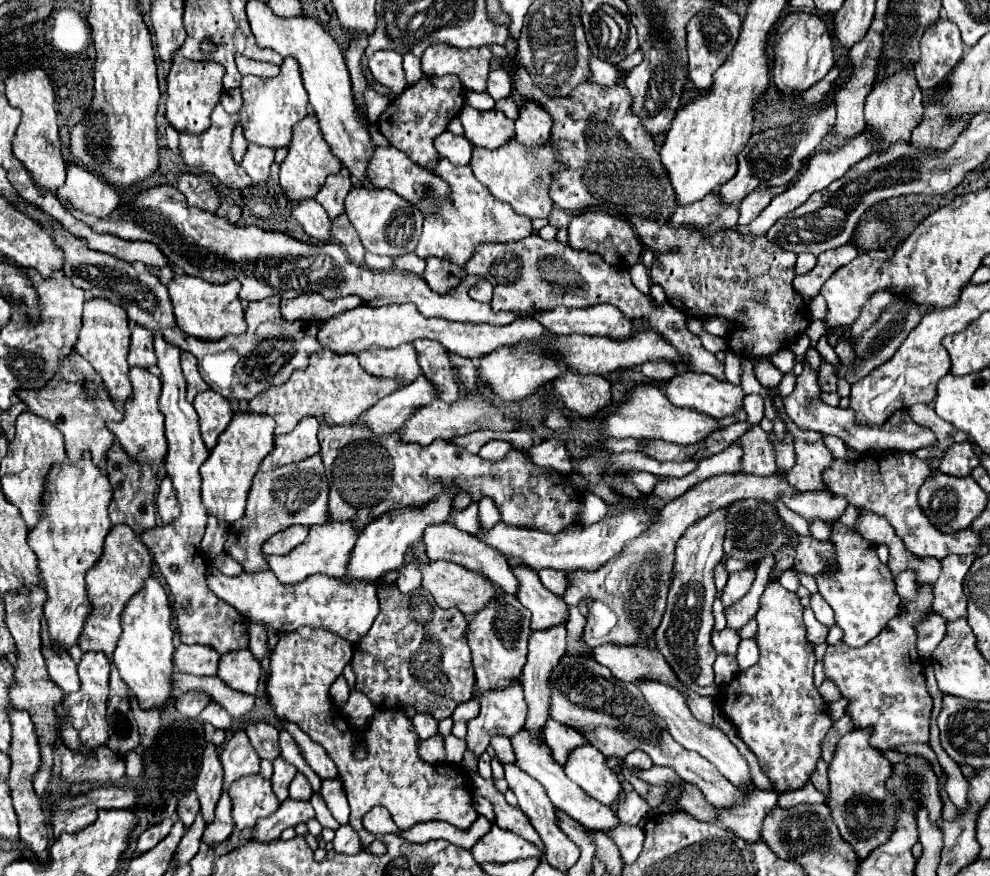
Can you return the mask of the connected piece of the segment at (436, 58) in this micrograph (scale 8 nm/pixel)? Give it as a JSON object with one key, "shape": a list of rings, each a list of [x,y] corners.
{"shape":[[[432,44],[422,54],[422,70],[426,76],[456,74],[466,90],[484,92],[490,74],[490,48],[450,48],[446,44]]]}

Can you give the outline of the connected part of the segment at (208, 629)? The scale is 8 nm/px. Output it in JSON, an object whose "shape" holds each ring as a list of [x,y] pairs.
{"shape":[[[154,338],[154,348],[158,356],[158,368],[162,370],[162,394],[160,394],[160,412],[166,420],[166,438],[168,438],[168,456],[166,472],[174,484],[178,504],[182,508],[180,518],[168,526],[154,528],[144,532],[140,540],[154,552],[154,562],[158,556],[158,568],[166,578],[170,592],[174,594],[174,620],[178,624],[180,642],[200,644],[216,650],[218,654],[228,654],[232,650],[248,648],[248,620],[234,610],[230,604],[220,600],[206,584],[208,558],[200,548],[200,540],[206,530],[208,512],[200,500],[200,466],[206,462],[208,448],[200,438],[198,414],[194,406],[186,400],[186,380],[180,368],[180,348],[166,344],[162,338]]]}

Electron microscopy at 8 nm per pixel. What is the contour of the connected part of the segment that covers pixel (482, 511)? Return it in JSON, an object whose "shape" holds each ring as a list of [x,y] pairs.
{"shape":[[[480,500],[480,504],[478,504],[478,520],[480,520],[480,526],[484,530],[490,530],[496,522],[500,522],[498,508],[494,508],[492,500]]]}

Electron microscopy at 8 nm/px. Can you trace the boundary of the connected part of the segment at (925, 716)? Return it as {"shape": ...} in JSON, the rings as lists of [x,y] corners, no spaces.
{"shape":[[[902,572],[896,580],[896,590],[902,602],[908,604],[908,614],[892,618],[890,624],[870,644],[852,648],[844,642],[828,646],[824,654],[826,680],[832,680],[840,696],[848,698],[846,714],[852,718],[854,728],[870,728],[870,746],[878,750],[892,750],[904,742],[928,742],[928,722],[932,712],[932,698],[926,690],[922,676],[924,668],[916,652],[914,622],[932,612],[932,586],[916,584],[914,572]]]}

